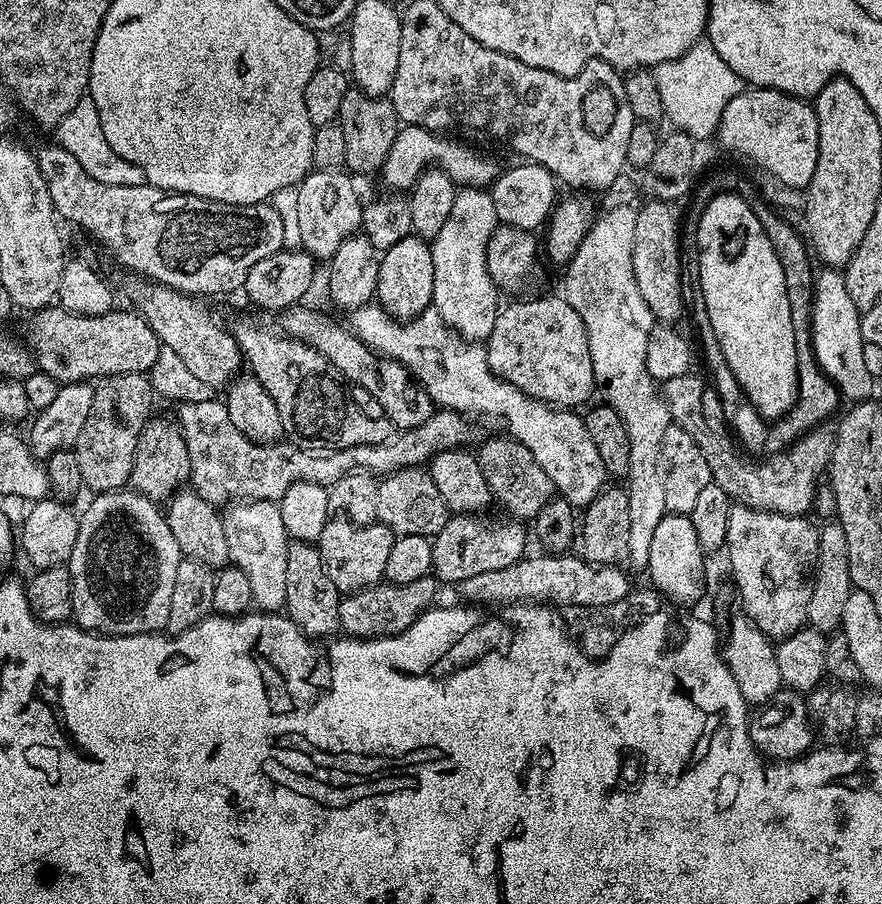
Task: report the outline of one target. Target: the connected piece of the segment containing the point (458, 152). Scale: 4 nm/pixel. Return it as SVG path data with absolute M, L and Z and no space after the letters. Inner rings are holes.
M413 124L401 127L394 138L394 146L390 146L390 154L386 154L386 162L382 169L385 189L408 190L416 183L416 179L424 173L425 168L438 167L451 180L460 186L488 186L496 179L498 168L495 168L484 156L479 156L468 144L459 144L459 139L449 138L444 134L437 134L419 128ZM404 188L404 189L400 189Z

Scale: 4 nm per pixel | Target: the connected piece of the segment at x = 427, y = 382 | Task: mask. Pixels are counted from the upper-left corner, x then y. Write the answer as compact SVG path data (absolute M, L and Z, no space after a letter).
M373 302L355 309L351 316L352 333L373 351L397 360L441 409L467 414L469 417L489 416L492 420L504 420L505 426L508 427L505 428L507 435L522 442L526 450L534 454L534 462L538 462L538 466L546 470L546 478L550 478L553 489L573 508L588 507L594 498L604 491L606 487L604 463L602 457L598 455L598 446L594 446L594 441L586 430L583 415L576 410L561 410L559 407L545 404L542 400L535 400L533 396L527 396L522 390L518 390L518 386L494 375L490 370L485 345L464 339L455 328L444 322L437 308L427 308L422 315L402 321L380 307L379 303Z

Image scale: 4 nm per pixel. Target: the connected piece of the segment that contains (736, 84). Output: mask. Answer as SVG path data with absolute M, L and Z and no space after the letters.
M707 42L696 44L678 58L657 64L654 75L658 94L662 94L667 123L672 123L673 129L684 132L697 142L703 142L715 133L730 98L742 91L740 77L726 66L726 62L722 62L722 58L718 58L718 50Z

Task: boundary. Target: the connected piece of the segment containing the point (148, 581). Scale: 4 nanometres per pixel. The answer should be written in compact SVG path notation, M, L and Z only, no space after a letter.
M109 490L91 498L93 500L89 502L88 509L80 516L78 542L74 542L74 550L66 565L72 579L72 614L75 623L86 632L98 632L102 636L156 634L167 629L174 578L178 574L178 562L182 559L167 515L157 501L135 490Z

